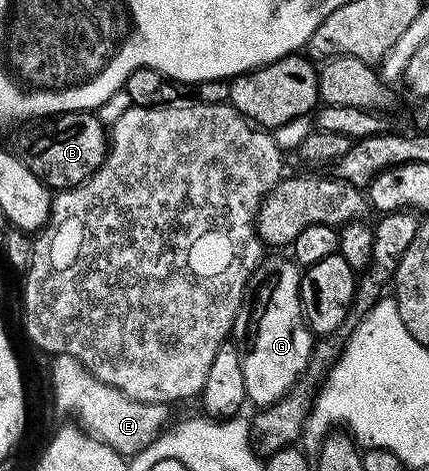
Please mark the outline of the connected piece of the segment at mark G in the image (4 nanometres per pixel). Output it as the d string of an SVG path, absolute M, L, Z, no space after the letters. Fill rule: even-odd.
M266 256L261 262L257 269L258 274L263 275L264 279L269 281L271 280L271 284L267 287L267 296L263 299L263 308L259 311L259 324L255 327L255 332L251 335L251 344L248 345L247 351L242 352L241 355L241 373L245 373L245 389L247 390L247 398L253 404L256 403L256 408L262 409L265 407L272 407L276 401L279 399L284 399L285 396L300 382L299 374L304 370L305 372L308 370L310 361L311 361L311 352L313 350L313 336L311 333L310 327L307 326L307 319L303 316L303 306L301 305L300 299L300 281L302 279L302 272L298 267L298 264L293 262L290 258L283 259L281 257L270 257Z

